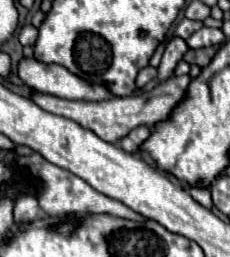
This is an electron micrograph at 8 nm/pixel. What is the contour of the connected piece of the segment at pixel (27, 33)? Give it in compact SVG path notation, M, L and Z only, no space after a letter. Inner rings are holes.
M28 24L28 26L24 26L22 30L20 30L20 42L26 46L26 44L34 44L36 42L36 38L38 38L38 28L34 28L32 24Z

